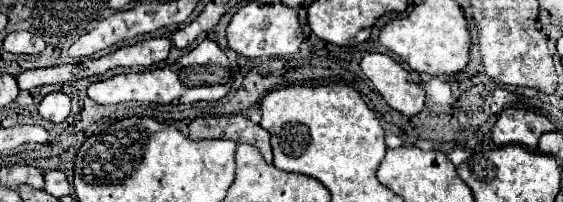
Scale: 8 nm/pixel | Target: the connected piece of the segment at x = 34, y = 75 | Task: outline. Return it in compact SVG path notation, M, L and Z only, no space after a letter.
M66 64L66 66L52 66L52 68L36 68L36 70L28 70L22 72L16 80L18 80L18 88L20 90L30 90L36 86L44 86L44 84L58 84L58 82L68 82L72 78L76 78L72 74L74 66Z

